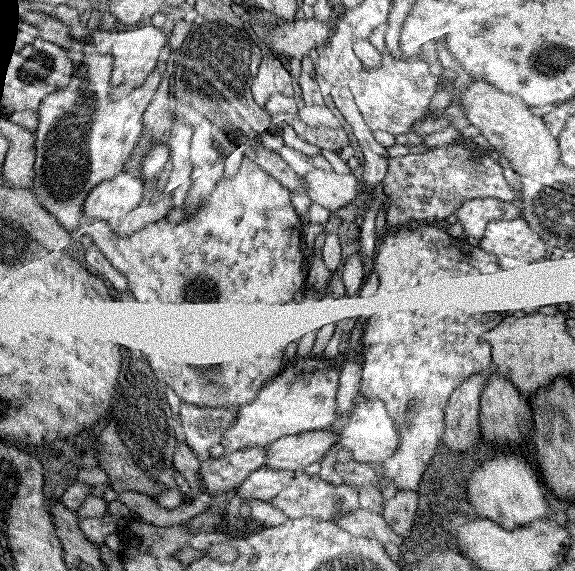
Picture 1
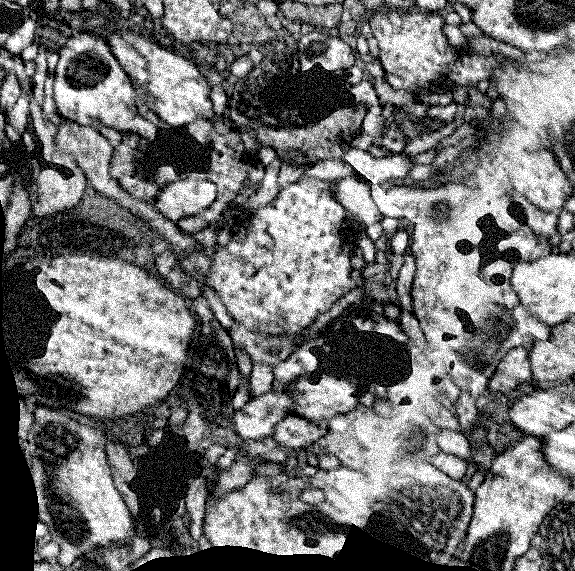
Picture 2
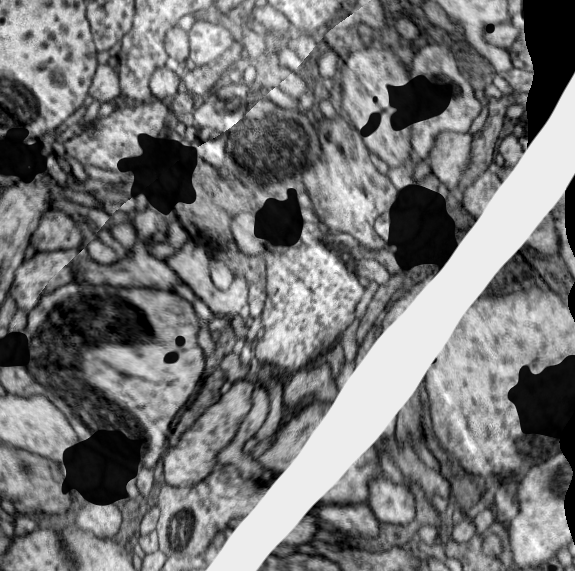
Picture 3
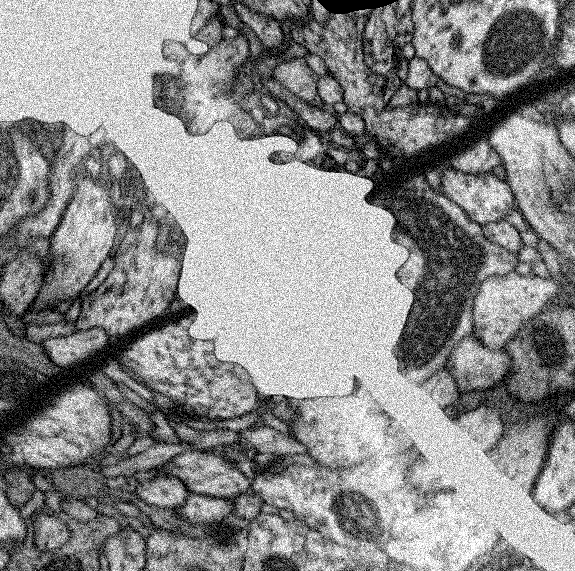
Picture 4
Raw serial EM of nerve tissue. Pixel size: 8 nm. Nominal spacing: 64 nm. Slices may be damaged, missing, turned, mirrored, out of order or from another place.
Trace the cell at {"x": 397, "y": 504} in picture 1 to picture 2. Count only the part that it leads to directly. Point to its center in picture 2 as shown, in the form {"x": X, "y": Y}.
{"x": 466, "y": 407}

